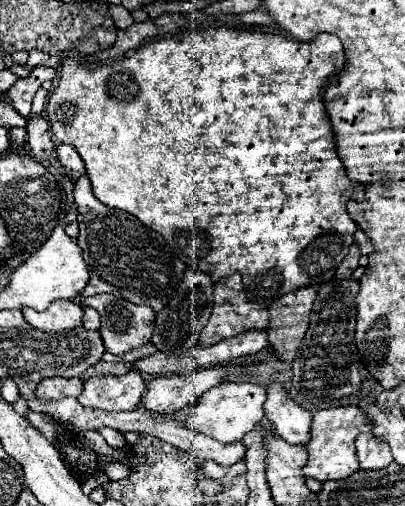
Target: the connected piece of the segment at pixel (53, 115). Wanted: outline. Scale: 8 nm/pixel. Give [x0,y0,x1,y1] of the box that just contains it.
[48,26,364,306]

